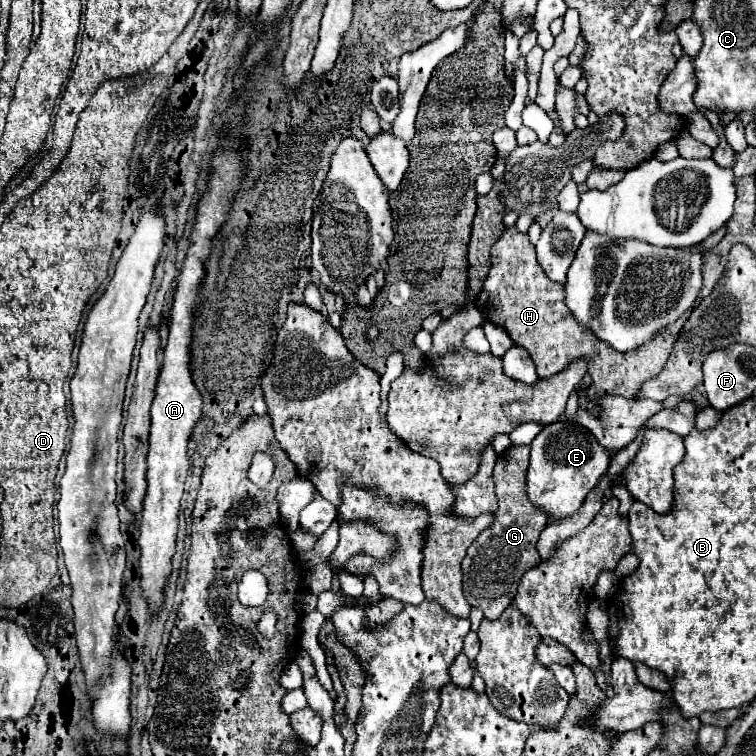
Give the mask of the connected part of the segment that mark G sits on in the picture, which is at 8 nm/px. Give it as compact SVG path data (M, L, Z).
M508 447L498 455L494 467L498 511L492 527L482 531L478 539L468 547L462 561L464 573L464 597L466 601L484 611L488 621L496 621L502 611L512 603L520 577L538 563L536 541L540 531L546 527L546 515L534 507L526 497L526 469L528 469L530 447Z

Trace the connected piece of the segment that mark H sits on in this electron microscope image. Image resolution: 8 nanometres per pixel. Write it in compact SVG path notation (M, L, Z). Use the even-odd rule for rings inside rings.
M534 221L526 233L512 229L506 229L502 237L494 243L490 251L490 273L484 279L482 293L478 295L476 307L480 307L482 315L496 323L498 327L506 329L508 335L516 341L516 345L528 349L532 361L536 363L538 375L550 377L560 371L564 371L572 361L584 359L588 363L588 375L592 377L592 383L586 389L578 391L580 407L588 409L592 415L600 415L600 403L606 395L620 395L626 399L636 399L638 391L642 389L642 383L658 375L662 367L666 365L666 359L674 351L674 343L682 331L684 321L688 319L690 311L684 313L674 325L670 325L666 331L660 331L654 341L644 345L636 353L618 353L604 341L600 341L596 335L592 335L588 329L584 329L580 323L574 321L572 313L568 311L564 303L564 285L554 283L548 279L536 261L534 245L542 233L542 227Z

